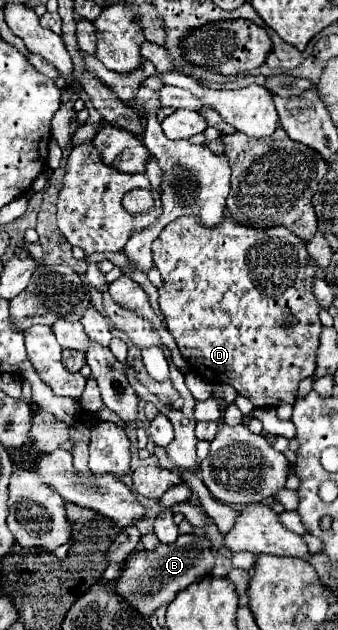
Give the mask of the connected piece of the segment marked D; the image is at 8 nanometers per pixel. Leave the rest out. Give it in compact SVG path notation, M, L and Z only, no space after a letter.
M179 217L173 225L167 225L163 229L161 237L153 241L153 263L161 273L163 285L159 287L159 307L165 317L167 329L177 341L177 347L181 355L187 359L187 363L193 367L197 375L207 379L209 383L227 383L231 385L239 395L251 399L255 407L277 407L281 403L293 403L297 397L297 387L303 379L313 377L315 371L315 353L319 345L321 335L321 321L319 321L319 303L313 295L313 281L317 275L315 261L309 259L309 253L305 249L305 241L301 241L297 235L293 235L285 227L271 227L271 229L255 229L247 225L239 225L233 217L223 217L215 227L205 227L195 217Z

